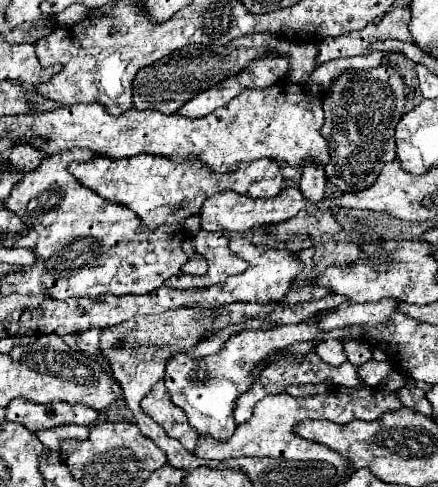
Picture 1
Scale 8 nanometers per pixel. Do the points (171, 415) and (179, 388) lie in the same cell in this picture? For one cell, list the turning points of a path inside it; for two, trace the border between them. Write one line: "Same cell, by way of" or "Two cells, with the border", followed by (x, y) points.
Two cells, with the border (163, 381), (169, 391), (171, 402), (185, 411), (189, 424), (193, 425), (193, 428), (196, 428), (201, 435)

